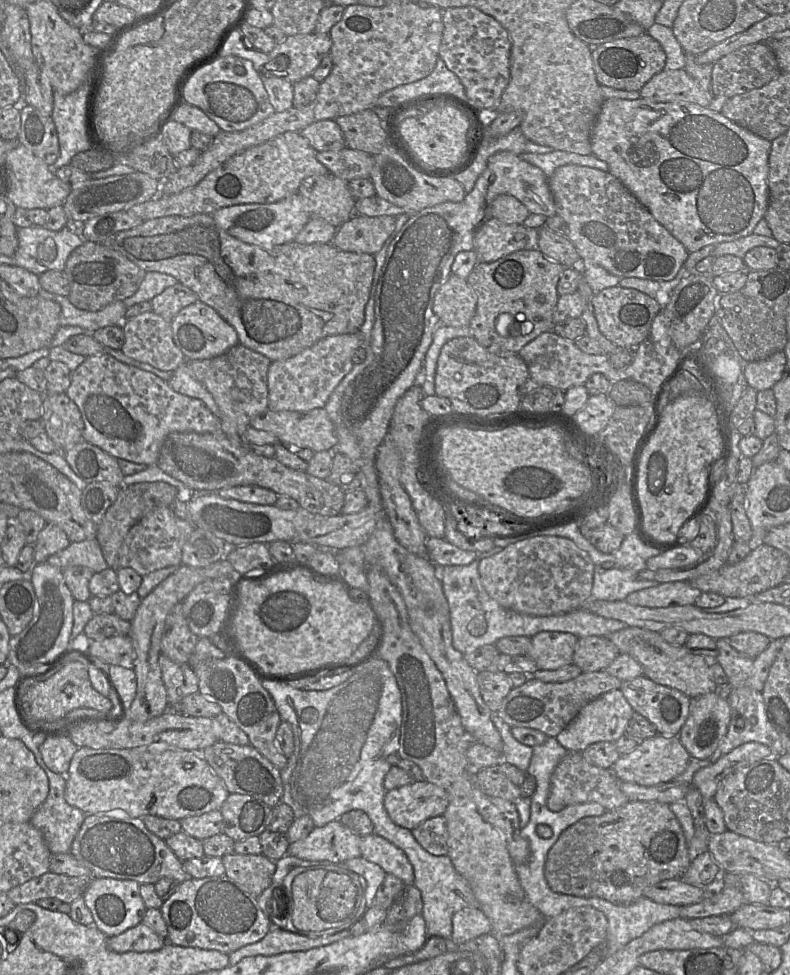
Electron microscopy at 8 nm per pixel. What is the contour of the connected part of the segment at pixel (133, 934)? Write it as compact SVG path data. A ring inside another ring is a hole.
M141 922L117 936L108 937L107 943L112 951L124 953L129 951L147 952L159 950L167 941L152 928Z

